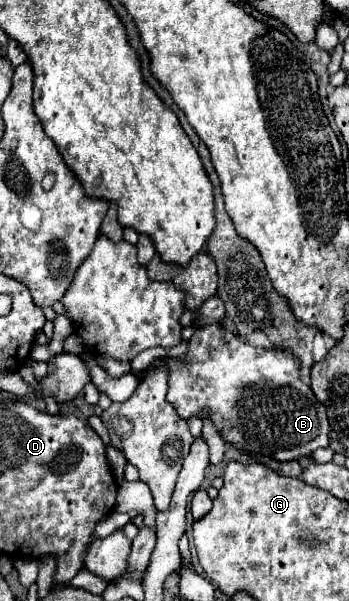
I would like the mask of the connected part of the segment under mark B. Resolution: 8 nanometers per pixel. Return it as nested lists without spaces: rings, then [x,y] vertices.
[[[218,323],[216,325],[208,325],[204,329],[196,329],[192,339],[188,341],[188,351],[180,357],[180,359],[166,359],[166,367],[168,367],[168,403],[176,409],[176,413],[184,419],[190,419],[190,417],[200,417],[200,419],[210,419],[214,423],[214,427],[218,429],[220,437],[226,441],[226,443],[232,443],[232,445],[238,445],[242,453],[246,455],[252,455],[252,457],[258,457],[258,455],[264,455],[264,457],[272,457],[272,459],[278,459],[278,461],[294,461],[294,459],[300,459],[300,457],[306,457],[310,455],[312,451],[316,451],[318,447],[328,447],[328,431],[330,431],[330,423],[328,423],[328,417],[326,417],[326,409],[324,405],[314,397],[312,389],[308,385],[304,385],[298,377],[298,371],[300,371],[300,363],[298,359],[290,353],[290,351],[280,351],[280,349],[256,349],[248,343],[242,343],[238,339],[238,335],[234,335],[232,331],[226,331],[222,329]]]

